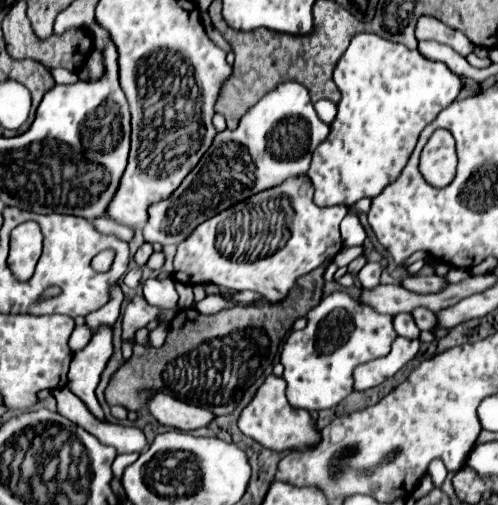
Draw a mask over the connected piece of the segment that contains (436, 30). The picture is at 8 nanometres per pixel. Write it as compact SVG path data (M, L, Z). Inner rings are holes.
M424 16L418 20L416 38L418 40L436 40L440 44L446 44L446 46L454 48L460 56L468 56L474 52L474 44L462 32L448 28L446 24L442 24L440 20L430 18L430 16Z

